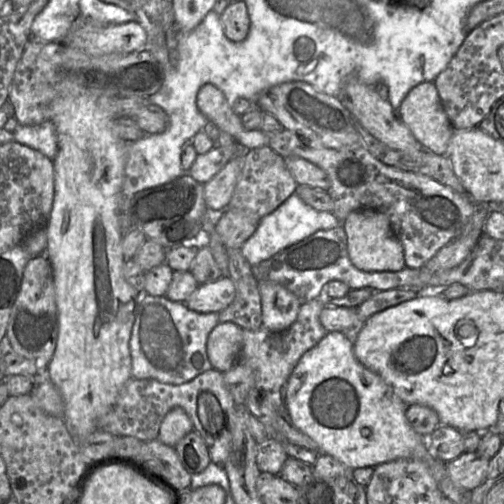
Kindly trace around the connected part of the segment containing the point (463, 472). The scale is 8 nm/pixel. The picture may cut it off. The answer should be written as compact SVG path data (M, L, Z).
M476 451L464 452L458 458L447 462L446 469L456 486L473 490L485 479L489 461Z

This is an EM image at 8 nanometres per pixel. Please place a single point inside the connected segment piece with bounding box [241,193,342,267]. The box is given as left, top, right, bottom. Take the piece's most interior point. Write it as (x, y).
(294, 220)

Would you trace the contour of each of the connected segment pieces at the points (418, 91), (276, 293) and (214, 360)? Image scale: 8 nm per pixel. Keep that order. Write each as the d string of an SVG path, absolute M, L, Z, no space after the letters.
M423 82L411 89L398 113L423 149L437 155L447 155L454 128L434 82Z
M273 281L258 282L262 304L262 327L273 332L289 328L297 319L302 305L299 298Z
M231 322L219 323L207 339L207 355L212 368L221 373L237 363L243 346L244 329Z

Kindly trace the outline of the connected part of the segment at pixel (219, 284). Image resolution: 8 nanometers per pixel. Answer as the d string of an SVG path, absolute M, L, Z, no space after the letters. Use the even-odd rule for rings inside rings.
M224 275L213 282L200 284L182 303L198 313L220 313L233 302L235 293L233 280L228 275Z

